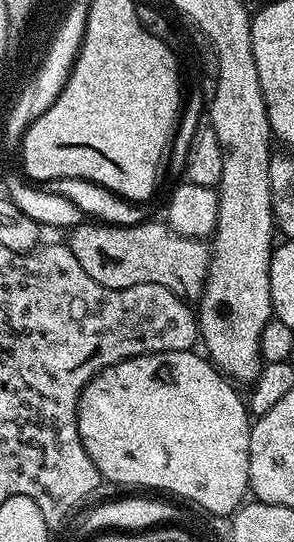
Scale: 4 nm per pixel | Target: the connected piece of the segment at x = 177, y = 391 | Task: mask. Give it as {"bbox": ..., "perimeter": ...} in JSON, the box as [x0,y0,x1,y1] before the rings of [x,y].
{"bbox":[77,349,251,513],"perimeter":[[[184,349],[170,353],[148,353],[132,357],[126,361],[107,367],[102,373],[92,377],[83,387],[81,398],[77,404],[77,426],[83,447],[87,455],[91,455],[91,463],[101,472],[102,478],[113,485],[142,485],[145,491],[156,491],[159,487],[178,489],[188,495],[197,497],[202,505],[219,507],[224,513],[232,513],[246,500],[249,487],[249,430],[251,414],[246,402],[232,389],[230,378],[226,377],[212,361],[206,359],[200,352]]]}

